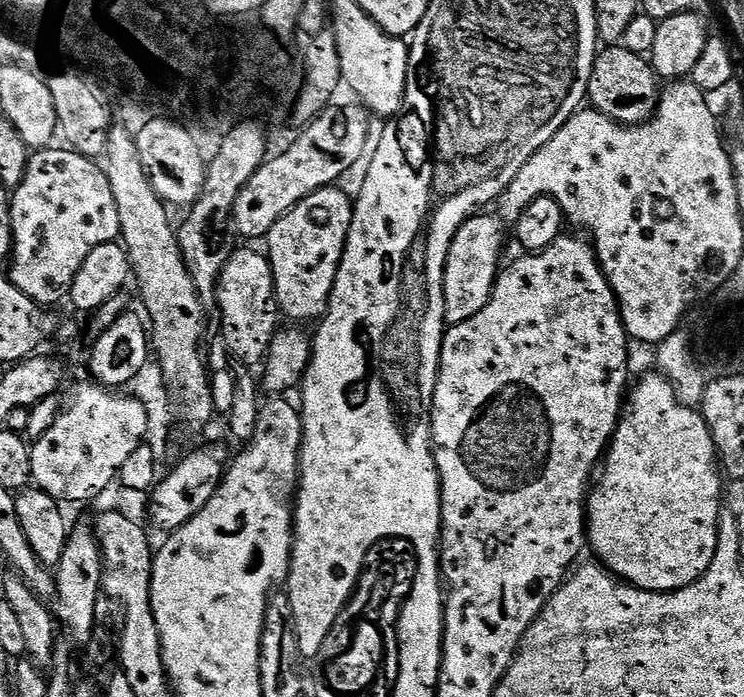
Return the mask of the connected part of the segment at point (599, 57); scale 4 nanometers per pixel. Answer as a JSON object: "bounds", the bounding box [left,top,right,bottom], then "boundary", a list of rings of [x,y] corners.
{"bounds":[586,46,661,124],"boundary":[[[608,46],[597,51],[586,100],[595,111],[620,124],[642,124],[655,114],[661,91],[656,71],[643,55],[623,46]]]}

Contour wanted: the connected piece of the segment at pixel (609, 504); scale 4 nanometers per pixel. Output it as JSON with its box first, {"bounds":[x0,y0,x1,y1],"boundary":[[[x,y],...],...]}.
{"bounds":[586,374,722,592],"boundary":[[[663,374],[644,376],[640,381],[631,385],[626,396],[626,403],[620,413],[620,420],[616,423],[616,432],[612,435],[612,442],[602,461],[598,472],[598,479],[589,491],[586,501],[586,540],[590,545],[597,561],[608,571],[647,592],[677,592],[685,588],[704,574],[716,553],[716,543],[720,533],[720,513],[722,511],[722,472],[718,467],[718,453],[716,443],[710,434],[708,424],[703,415],[695,407],[688,407],[680,400],[676,392],[676,385]]]}

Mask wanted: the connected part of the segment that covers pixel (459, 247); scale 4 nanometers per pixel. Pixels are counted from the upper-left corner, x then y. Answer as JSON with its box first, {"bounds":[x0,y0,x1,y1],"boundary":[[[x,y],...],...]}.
{"bounds":[444,214,504,325],"boundary":[[[477,214],[471,216],[462,227],[454,234],[452,245],[448,251],[446,258],[446,266],[444,267],[444,318],[449,325],[457,324],[458,322],[466,322],[466,318],[474,318],[474,314],[478,314],[478,310],[482,310],[482,306],[486,306],[486,302],[492,293],[492,285],[495,284],[498,273],[501,271],[502,263],[500,264],[500,255],[504,252],[504,224],[496,216],[484,216],[488,214]]]}

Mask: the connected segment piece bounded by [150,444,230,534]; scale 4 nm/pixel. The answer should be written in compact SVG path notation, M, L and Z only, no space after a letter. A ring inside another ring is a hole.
M212 444L209 448L200 448L192 452L181 464L176 464L168 473L163 473L162 479L150 493L152 499L152 520L160 528L165 528L165 533L171 534L176 529L186 526L210 498L218 490L220 481L224 479L225 471L230 463L230 452L220 444Z

